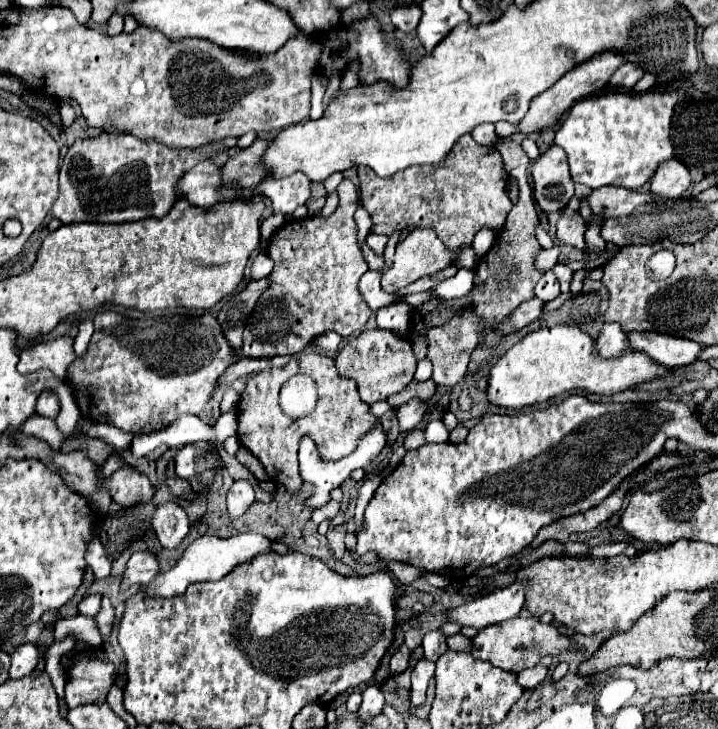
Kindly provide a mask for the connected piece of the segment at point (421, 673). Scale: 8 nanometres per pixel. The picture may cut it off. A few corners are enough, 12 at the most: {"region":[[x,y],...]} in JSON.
{"region":[[422,658],[412,670],[412,706],[426,700],[434,662]]}

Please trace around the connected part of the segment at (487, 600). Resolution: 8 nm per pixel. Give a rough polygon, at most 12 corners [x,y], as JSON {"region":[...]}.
{"region":[[524,588],[490,592],[446,610],[446,622],[484,628],[516,618]]}

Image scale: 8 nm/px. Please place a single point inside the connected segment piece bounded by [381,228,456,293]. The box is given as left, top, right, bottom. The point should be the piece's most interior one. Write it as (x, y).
(421, 253)

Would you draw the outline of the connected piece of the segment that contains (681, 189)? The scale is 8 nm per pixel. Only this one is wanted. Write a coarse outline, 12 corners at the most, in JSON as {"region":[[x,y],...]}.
{"region":[[672,158],[658,166],[650,192],[678,200],[690,188],[686,166]]}

